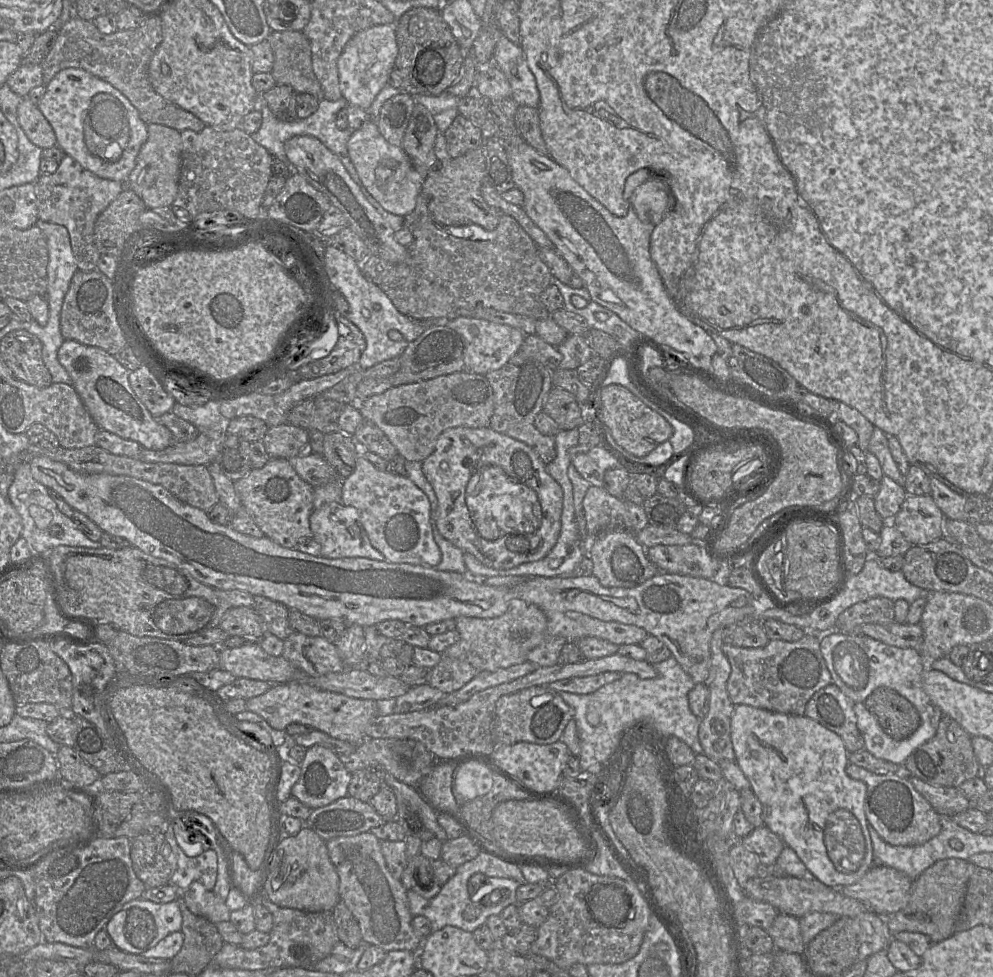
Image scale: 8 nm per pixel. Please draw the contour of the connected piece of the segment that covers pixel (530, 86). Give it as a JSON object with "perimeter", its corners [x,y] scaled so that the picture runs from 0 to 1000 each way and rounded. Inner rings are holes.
{"perimeter":[[[506,35],[498,47],[496,59],[513,83],[515,99],[521,107],[542,112],[544,97],[540,82],[524,45],[514,42]]]}

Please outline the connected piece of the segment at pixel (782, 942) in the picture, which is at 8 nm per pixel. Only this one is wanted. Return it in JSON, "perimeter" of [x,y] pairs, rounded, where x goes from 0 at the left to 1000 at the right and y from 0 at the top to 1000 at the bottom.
{"perimeter":[[[784,934],[777,947],[771,952],[778,961],[781,972],[809,977],[809,964],[805,940]]]}

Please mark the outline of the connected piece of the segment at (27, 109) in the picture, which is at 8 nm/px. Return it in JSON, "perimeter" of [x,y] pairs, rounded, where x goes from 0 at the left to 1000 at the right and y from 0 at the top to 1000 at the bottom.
{"perimeter":[[[23,99],[17,110],[18,125],[28,142],[41,153],[57,149],[55,135],[30,100]]]}

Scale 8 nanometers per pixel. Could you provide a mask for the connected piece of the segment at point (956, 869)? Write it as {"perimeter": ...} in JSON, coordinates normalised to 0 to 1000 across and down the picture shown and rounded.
{"perimeter":[[[955,878],[942,882],[930,892],[918,904],[913,926],[891,940],[898,958],[906,954],[923,954],[935,958],[939,965],[956,960],[961,955],[974,905],[982,887],[975,880]]]}

